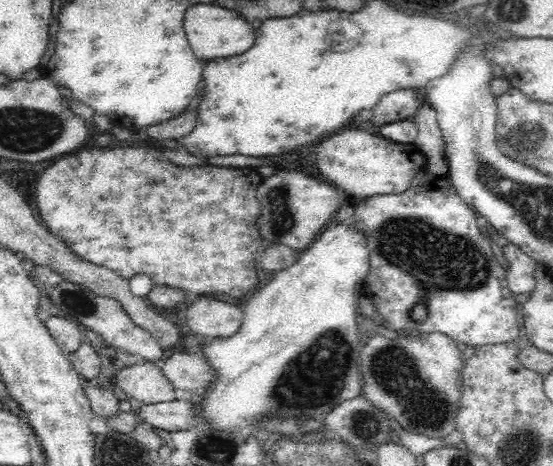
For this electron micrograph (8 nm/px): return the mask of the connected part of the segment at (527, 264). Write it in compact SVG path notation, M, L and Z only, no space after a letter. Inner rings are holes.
M512 243L502 246L501 251L508 263L507 268L504 268L508 288L515 296L520 293L530 295L535 290L537 263L534 258L526 256Z

